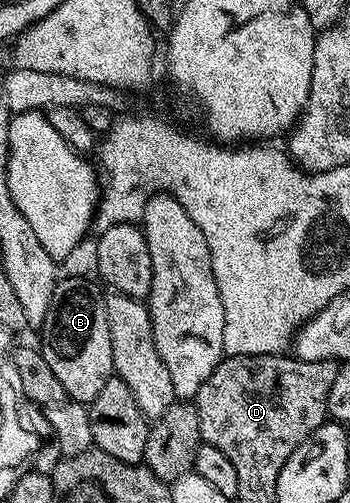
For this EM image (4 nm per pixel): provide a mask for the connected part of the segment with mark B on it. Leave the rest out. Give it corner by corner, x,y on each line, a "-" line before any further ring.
66,277
58,281
40,333
40,349
44,360
48,360
52,373
58,377
60,384
64,384
69,401
89,404
99,394
100,388
104,388
104,384
115,377
106,303
92,283
82,278

